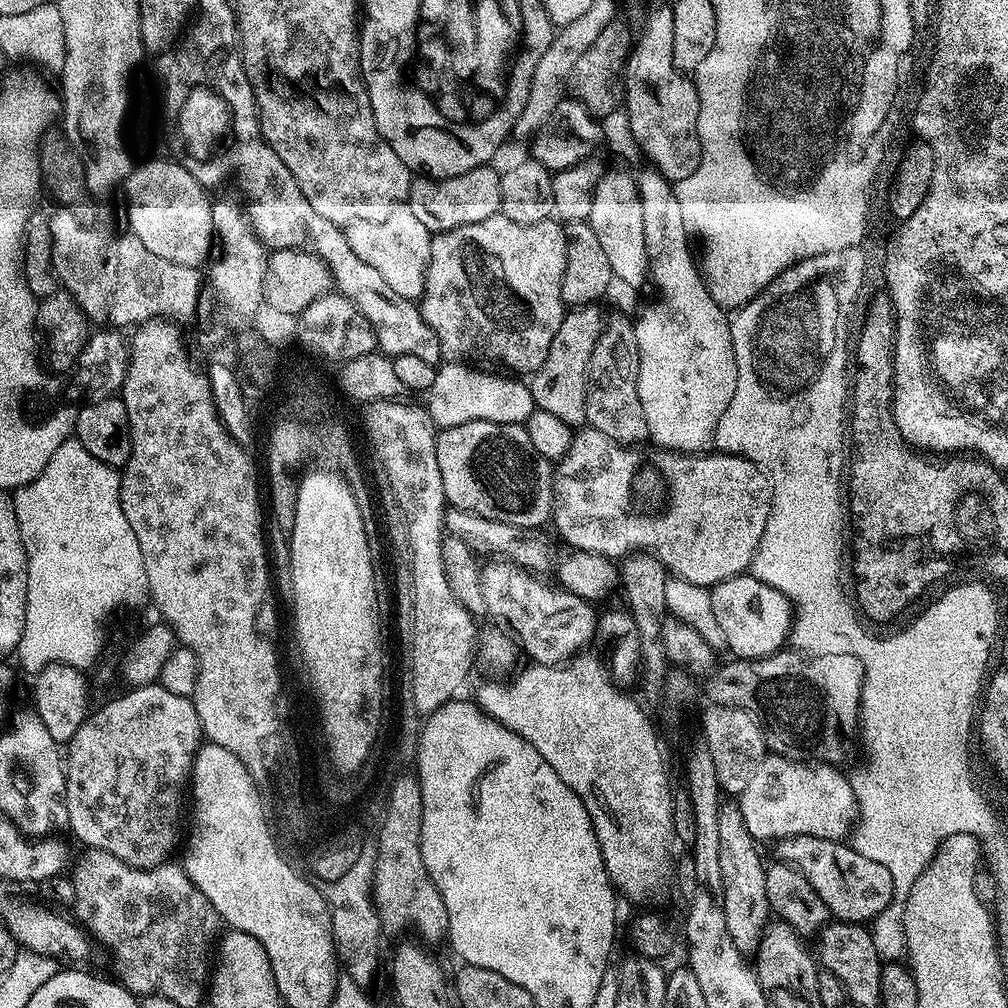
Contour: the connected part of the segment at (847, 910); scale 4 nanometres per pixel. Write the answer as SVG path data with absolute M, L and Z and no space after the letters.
M810 834L787 836L775 841L777 861L791 864L814 886L818 898L826 902L835 919L849 924L864 924L875 919L894 898L894 881L890 870L866 854L858 854L851 843L830 838L814 838Z

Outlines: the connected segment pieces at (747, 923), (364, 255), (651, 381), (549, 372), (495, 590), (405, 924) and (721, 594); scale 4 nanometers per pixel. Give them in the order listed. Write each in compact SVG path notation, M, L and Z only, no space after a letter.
M721 803L718 814L718 862L722 865L726 930L734 938L734 946L743 954L755 954L770 923L766 898L766 860L760 857L758 841L746 830L739 803Z
M407 206L395 208L390 214L390 218L386 218L382 222L354 220L344 228L344 237L350 244L350 250L354 250L354 254L358 254L358 258L362 258L362 262L367 262L374 270L378 270L378 275L387 282L390 290L394 290L394 294L402 294L402 298L413 302L419 301L420 295L424 293L424 275L432 249L433 233L428 232L426 226L422 226L422 222L418 222L418 218L414 218L414 214Z
M718 302L712 304L712 308L649 308L647 304L639 309L640 317L635 317L636 341L638 342L638 354L640 365L638 366L638 398L642 402L642 411L646 414L646 426L648 427L648 440L657 449L671 450L673 452L687 452L700 454L713 447L716 431L718 430L718 418L722 418L726 406L730 406L730 398L734 398L734 386L738 386L738 366L736 365L736 346L734 343L734 328L726 317L725 309L718 306Z
M599 307L574 308L565 311L562 318L562 326L558 326L558 334L554 334L554 342L550 342L550 350L546 350L546 362L538 366L538 370L530 377L532 397L537 408L562 418L572 429L579 429L587 425L586 418L586 386L588 385L588 367L590 366L590 354L594 354L594 346L604 329L605 313L599 312Z
M500 562L504 564L484 564L483 567L481 567L480 570L480 581L482 582L482 594L486 598L486 602L488 603L488 612L491 613L491 615L501 616L502 619L505 620L506 623L509 624L510 627L513 628L514 631L516 631L515 639L518 641L520 639L520 644L522 647L525 648L526 651L529 652L530 655L533 657L531 658L535 663L538 664L551 664L553 666L560 666L563 665L565 662L573 659L577 654L583 653L580 652L583 650L584 647L587 646L588 643L591 642L591 640L595 641L597 639L598 633L596 630L596 622L598 619L598 612L589 601L583 600L578 594L574 594L573 592L568 592L565 590L565 588L559 587L559 586L553 586L551 588L548 584L543 584L542 581L539 580L536 576L531 576L529 569L527 567L521 566L515 562Z
M403 780L396 785L390 814L386 814L387 827L384 835L378 838L378 848L374 852L376 868L372 872L372 900L376 903L376 913L380 927L388 932L413 932L425 940L423 943L436 944L448 934L448 915L446 902L438 894L438 886L422 862L422 846L418 830L420 829L420 795L411 780Z
M741 574L713 584L710 606L714 606L716 621L728 643L727 651L732 652L733 657L757 660L763 656L772 656L781 651L789 639L794 613L788 599L751 574Z

